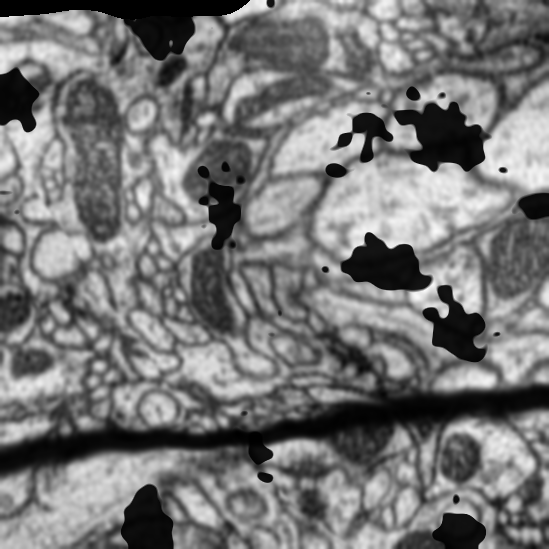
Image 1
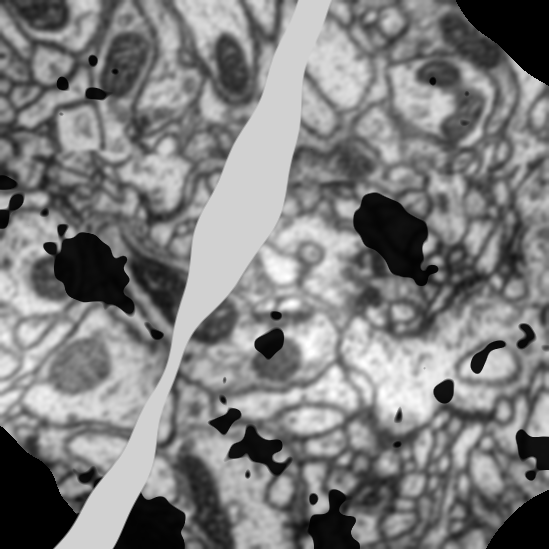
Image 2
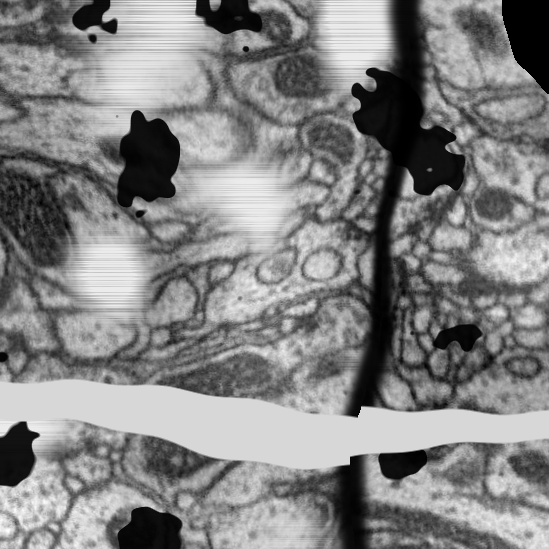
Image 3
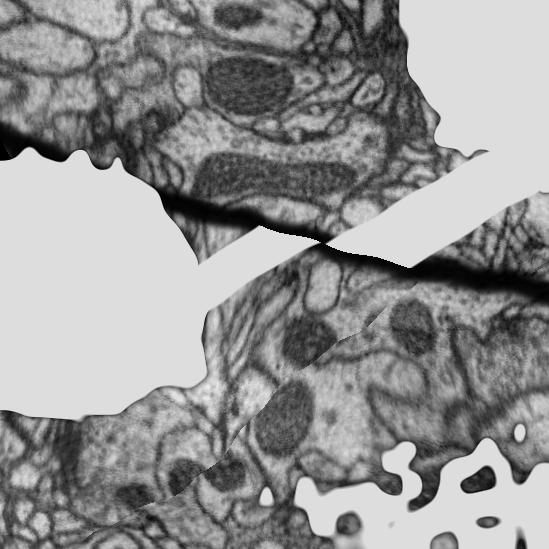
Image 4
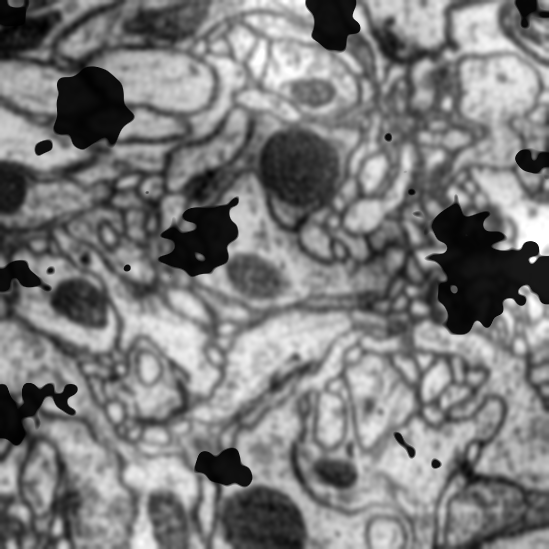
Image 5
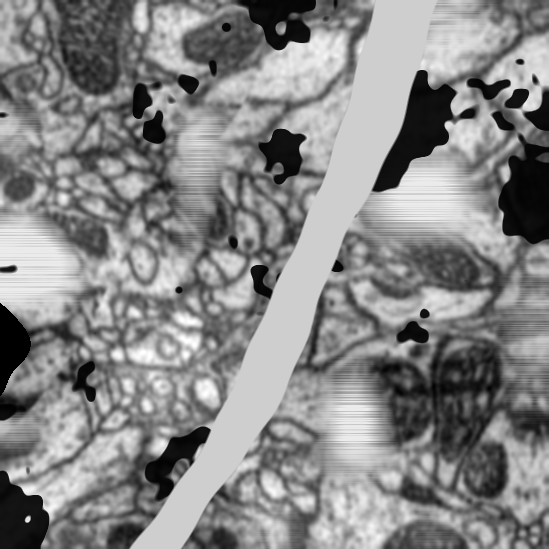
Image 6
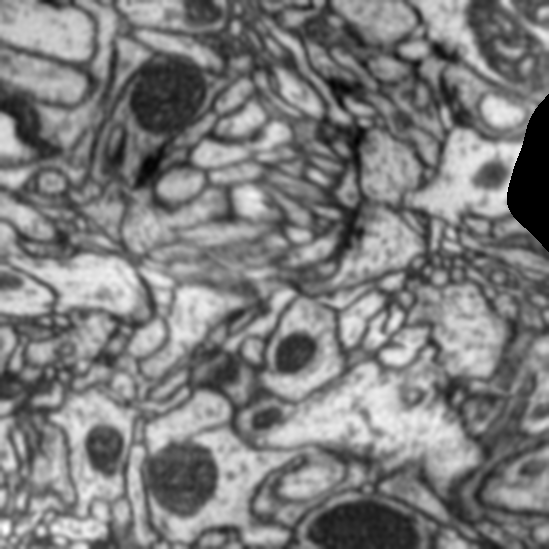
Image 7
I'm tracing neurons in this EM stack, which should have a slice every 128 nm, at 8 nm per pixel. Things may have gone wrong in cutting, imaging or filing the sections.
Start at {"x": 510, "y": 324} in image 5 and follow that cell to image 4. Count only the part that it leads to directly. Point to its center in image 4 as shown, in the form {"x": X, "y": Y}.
{"x": 492, "y": 237}

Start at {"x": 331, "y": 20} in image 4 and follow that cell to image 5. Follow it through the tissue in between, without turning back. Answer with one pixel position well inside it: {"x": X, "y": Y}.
{"x": 371, "y": 143}

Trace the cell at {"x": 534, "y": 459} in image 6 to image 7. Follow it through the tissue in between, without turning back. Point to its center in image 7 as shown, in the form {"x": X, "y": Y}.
{"x": 98, "y": 430}

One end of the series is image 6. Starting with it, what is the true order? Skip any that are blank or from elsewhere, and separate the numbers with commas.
6, 1, 3, 2, 7, 5, 4

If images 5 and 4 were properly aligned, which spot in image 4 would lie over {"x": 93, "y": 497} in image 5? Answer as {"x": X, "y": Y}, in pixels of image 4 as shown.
{"x": 99, "y": 428}

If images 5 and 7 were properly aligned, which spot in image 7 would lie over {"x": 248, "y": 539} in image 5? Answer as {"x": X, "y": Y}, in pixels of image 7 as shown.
{"x": 167, "y": 491}

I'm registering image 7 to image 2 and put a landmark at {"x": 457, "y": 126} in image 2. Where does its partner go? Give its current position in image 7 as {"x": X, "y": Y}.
{"x": 206, "y": 6}

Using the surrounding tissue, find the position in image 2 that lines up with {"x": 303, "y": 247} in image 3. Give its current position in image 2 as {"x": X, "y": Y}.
{"x": 348, "y": 264}

